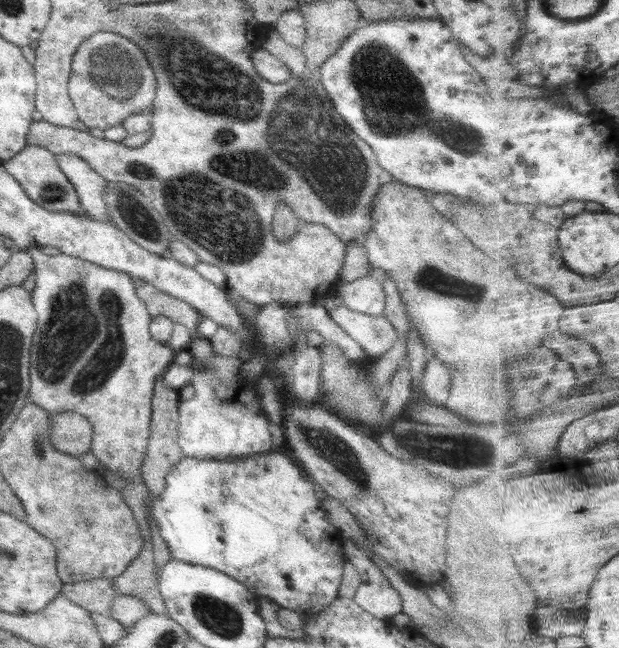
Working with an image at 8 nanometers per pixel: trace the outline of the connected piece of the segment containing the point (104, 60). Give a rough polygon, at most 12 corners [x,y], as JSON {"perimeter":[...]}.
{"perimeter":[[96,32],[74,53],[68,93],[90,129],[148,115],[143,50]]}

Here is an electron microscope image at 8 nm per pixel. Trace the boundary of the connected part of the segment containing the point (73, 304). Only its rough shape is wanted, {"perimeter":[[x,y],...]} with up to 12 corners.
{"perimeter":[[35,260],[28,401],[92,425],[145,542],[113,579],[169,616],[142,481],[155,378],[129,274]]}

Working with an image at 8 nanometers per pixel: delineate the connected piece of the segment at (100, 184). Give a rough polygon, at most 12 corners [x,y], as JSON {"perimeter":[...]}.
{"perimeter":[[75,154],[56,156],[83,213],[112,223],[107,182]]}

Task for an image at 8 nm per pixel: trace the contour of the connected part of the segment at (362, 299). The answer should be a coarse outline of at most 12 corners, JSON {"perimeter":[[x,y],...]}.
{"perimeter":[[375,276],[341,281],[336,297],[350,310],[382,315],[385,290]]}

